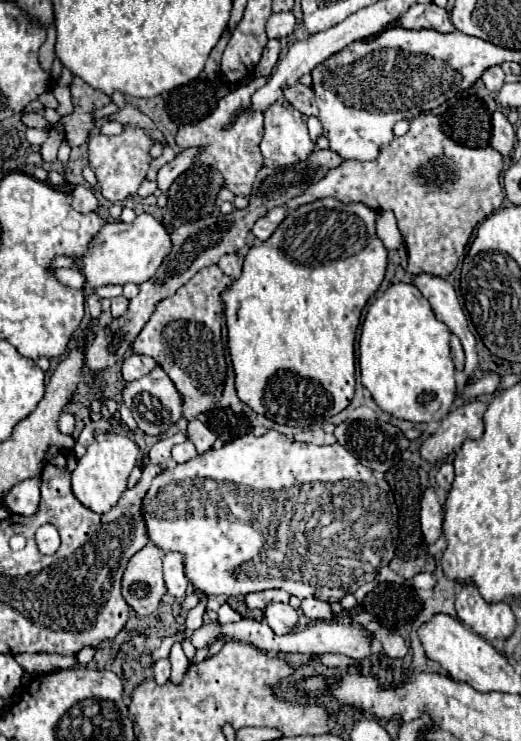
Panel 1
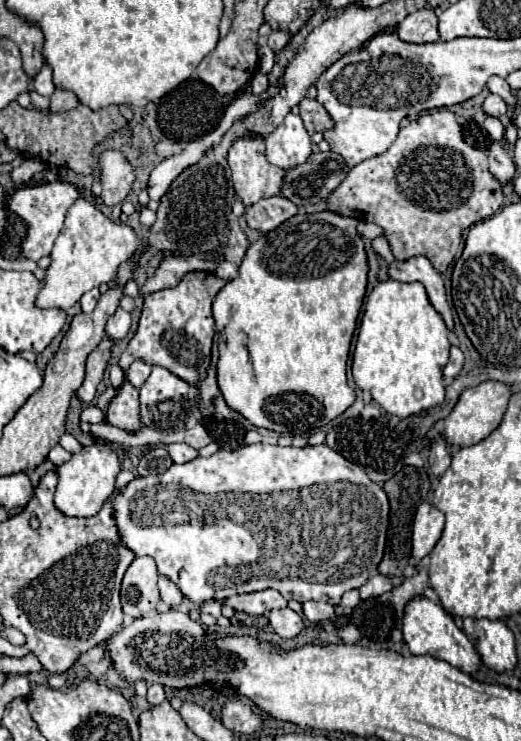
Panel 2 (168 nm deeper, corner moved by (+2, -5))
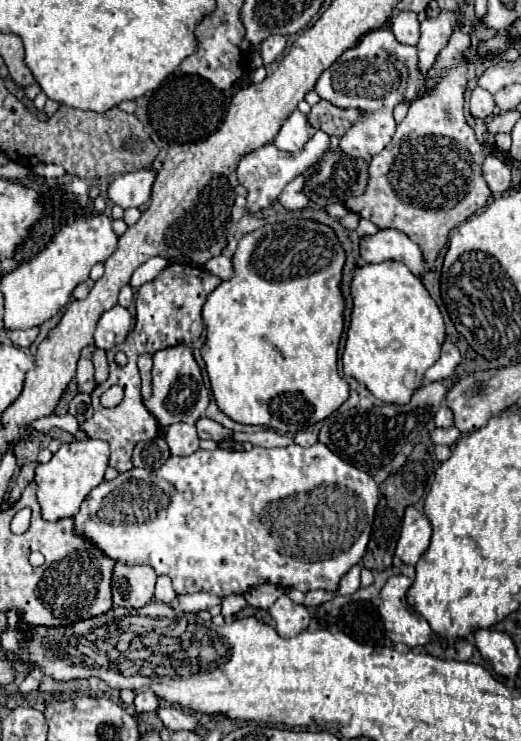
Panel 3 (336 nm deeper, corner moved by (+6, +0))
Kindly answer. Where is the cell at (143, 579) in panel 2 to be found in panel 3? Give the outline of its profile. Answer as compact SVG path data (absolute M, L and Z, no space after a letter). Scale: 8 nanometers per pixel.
M116 563L112 573L114 605L140 609L154 597L156 573L150 565L124 565Z

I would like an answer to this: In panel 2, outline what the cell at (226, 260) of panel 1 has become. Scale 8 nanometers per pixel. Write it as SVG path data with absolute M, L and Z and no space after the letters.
M224 260L224 262L218 264L218 268L216 268L214 274L220 276L220 278L224 278L224 280L234 280L234 278L238 278L238 266L234 262Z

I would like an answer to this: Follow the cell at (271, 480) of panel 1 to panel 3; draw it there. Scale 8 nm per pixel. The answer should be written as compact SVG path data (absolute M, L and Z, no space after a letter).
M316 443L308 449L300 445L290 445L290 447L276 447L276 449L264 449L264 447L254 447L250 451L226 451L226 449L214 449L214 451L202 451L198 449L196 453L188 457L170 457L164 467L156 471L146 471L146 469L130 469L120 473L114 481L106 483L102 481L98 487L90 491L90 495L82 501L80 511L74 517L74 531L82 533L90 543L94 543L96 549L102 549L106 557L114 561L122 561L126 565L150 565L156 575L168 575L172 579L173 588L178 595L192 594L196 591L206 591L216 597L226 597L232 593L244 595L252 587L272 583L284 589L300 589L302 593L308 593L312 589L326 589L326 591L336 591L342 575L356 563L360 563L370 531L372 531L372 521L374 521L374 509L378 505L378 485L374 479L366 473L360 471L348 463L344 463L338 455L334 455L326 445Z

